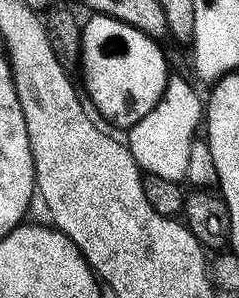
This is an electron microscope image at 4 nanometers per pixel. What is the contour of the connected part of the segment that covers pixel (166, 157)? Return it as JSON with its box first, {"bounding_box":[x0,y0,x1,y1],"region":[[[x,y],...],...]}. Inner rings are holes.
{"bounding_box":[126,73,204,183],"region":[[[174,73],[169,75],[161,100],[153,106],[147,116],[144,116],[144,119],[129,127],[127,133],[129,136],[126,136],[127,146],[139,169],[143,173],[181,183],[186,178],[192,142],[203,118],[204,104],[201,96],[199,98],[193,86],[184,77]]]}

